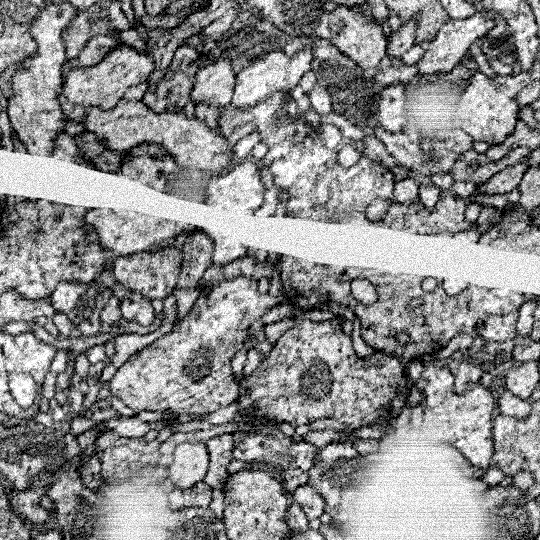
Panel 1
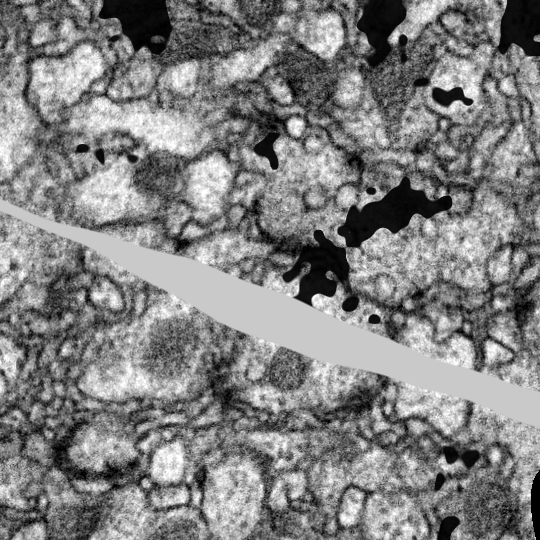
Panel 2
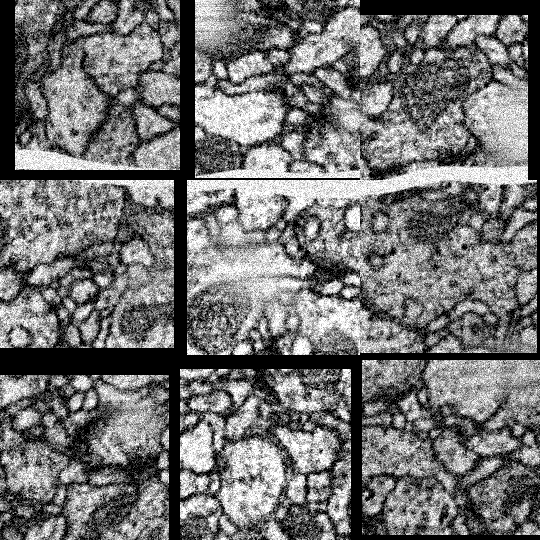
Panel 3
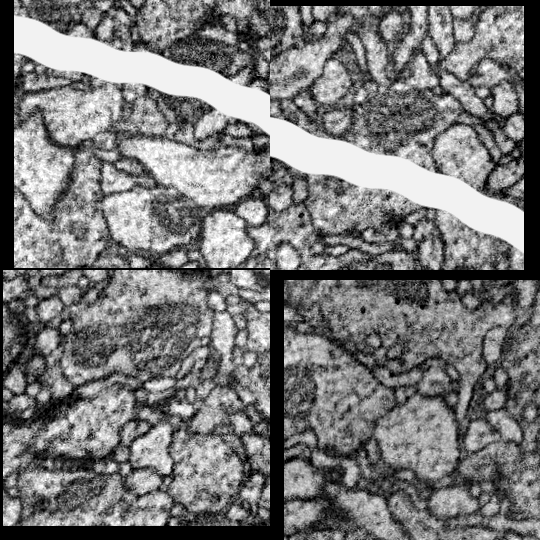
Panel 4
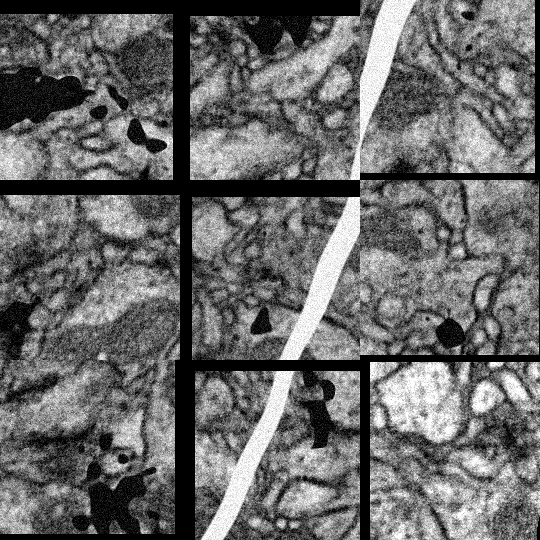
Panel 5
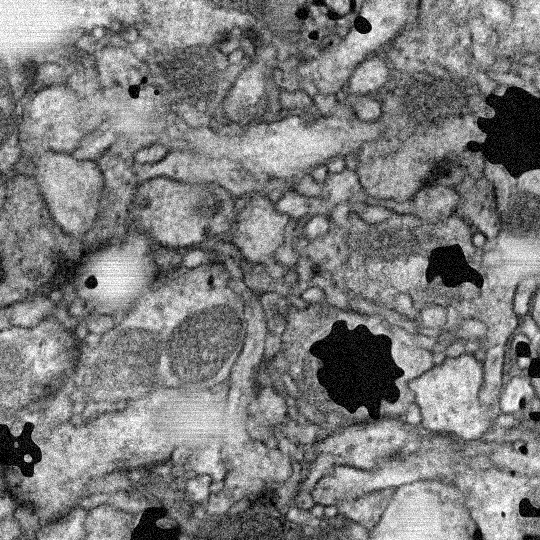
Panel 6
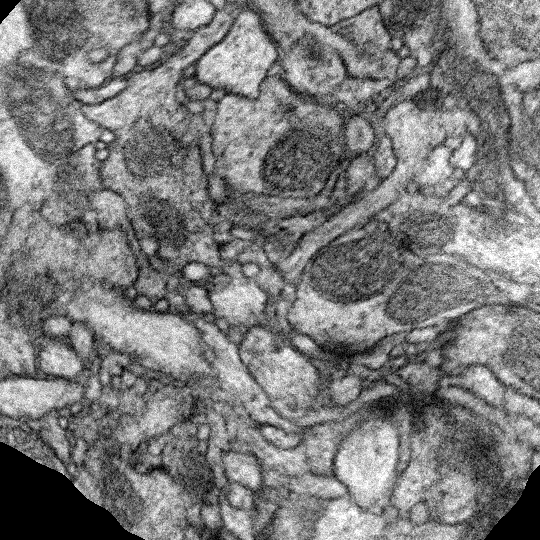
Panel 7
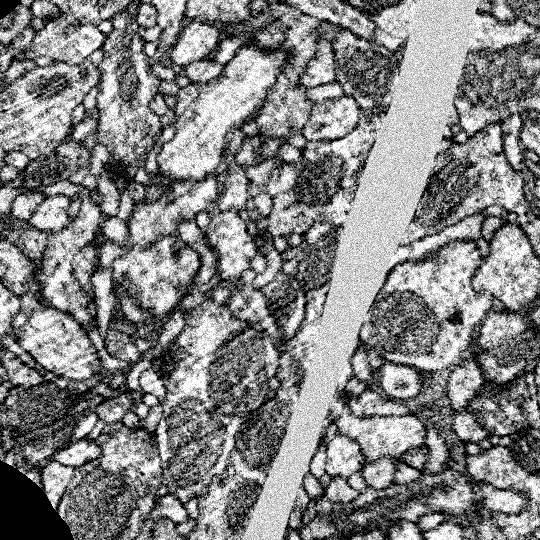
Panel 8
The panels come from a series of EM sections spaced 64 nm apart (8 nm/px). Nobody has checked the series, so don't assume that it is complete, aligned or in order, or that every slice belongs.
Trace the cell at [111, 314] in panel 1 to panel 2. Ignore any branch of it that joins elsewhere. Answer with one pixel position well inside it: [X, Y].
[79, 298]

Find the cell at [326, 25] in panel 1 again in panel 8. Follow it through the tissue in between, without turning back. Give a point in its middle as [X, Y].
[197, 41]

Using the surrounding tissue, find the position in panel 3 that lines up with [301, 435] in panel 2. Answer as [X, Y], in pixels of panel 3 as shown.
[323, 436]

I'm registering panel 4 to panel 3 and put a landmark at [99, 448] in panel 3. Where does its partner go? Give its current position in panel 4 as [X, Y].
[54, 434]

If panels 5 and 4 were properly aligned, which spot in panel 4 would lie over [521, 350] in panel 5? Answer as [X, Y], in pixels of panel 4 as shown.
[530, 400]

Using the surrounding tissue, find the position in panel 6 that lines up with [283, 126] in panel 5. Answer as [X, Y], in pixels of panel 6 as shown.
[320, 121]

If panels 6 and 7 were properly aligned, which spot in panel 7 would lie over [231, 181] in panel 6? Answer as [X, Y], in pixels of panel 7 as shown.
[230, 357]

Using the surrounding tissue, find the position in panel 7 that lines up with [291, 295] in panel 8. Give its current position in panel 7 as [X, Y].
[281, 232]

